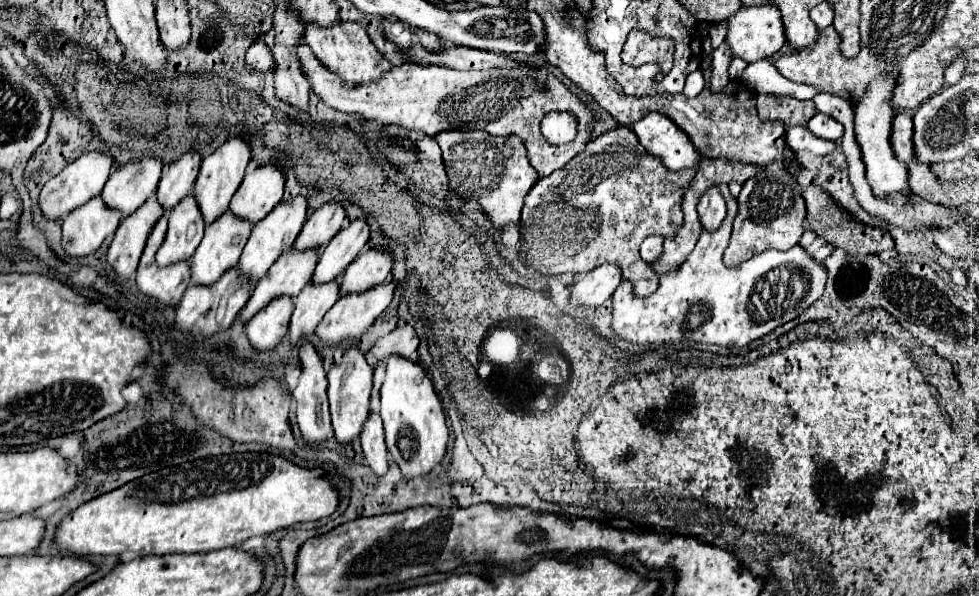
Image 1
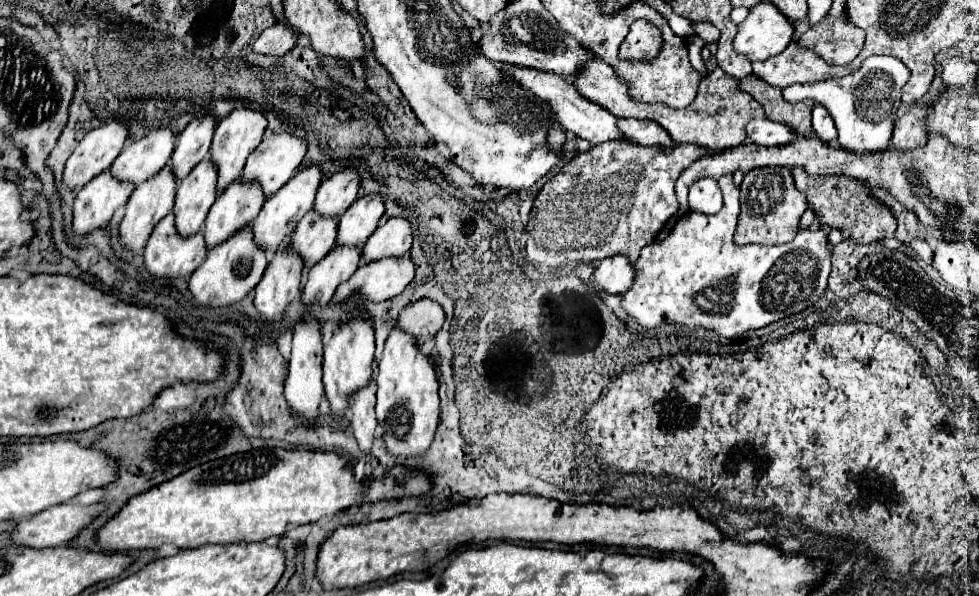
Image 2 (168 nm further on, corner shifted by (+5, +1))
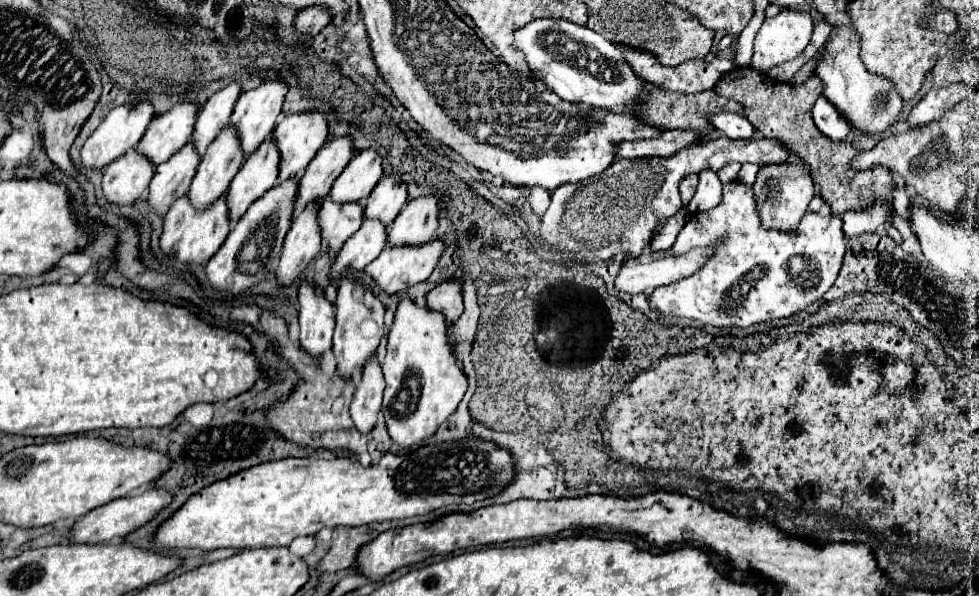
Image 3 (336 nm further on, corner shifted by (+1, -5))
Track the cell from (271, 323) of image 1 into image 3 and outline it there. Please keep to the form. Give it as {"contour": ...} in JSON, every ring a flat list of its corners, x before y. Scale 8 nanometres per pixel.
{"contour":[[310,204,292,220,276,270,276,282,280,288,288,288,292,282,296,282,302,270,322,250,322,242,318,238,318,220,314,218,316,212,318,204]]}

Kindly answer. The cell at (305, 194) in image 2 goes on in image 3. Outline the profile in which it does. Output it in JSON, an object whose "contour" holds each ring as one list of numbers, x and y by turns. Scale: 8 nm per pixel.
{"contour":[[336,138,332,142,326,142,322,150,314,156,310,166,306,168,304,176,298,182,296,198,292,202,294,212,298,208,306,208,312,202,324,200,334,184,334,180,340,176,344,166,352,158,352,140,350,138]]}

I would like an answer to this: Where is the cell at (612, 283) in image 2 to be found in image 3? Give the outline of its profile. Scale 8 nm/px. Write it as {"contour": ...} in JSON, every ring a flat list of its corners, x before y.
{"contour":[[670,250,666,252,652,252,652,254,640,254,638,258,626,258,618,276,616,276,616,290,626,292,626,294,650,294,654,288,658,286,666,286,678,278,686,278,692,274,692,270,698,270,698,266,702,266,702,262,706,262,706,258,710,256,710,250,692,250,690,254,684,256,672,256]]}

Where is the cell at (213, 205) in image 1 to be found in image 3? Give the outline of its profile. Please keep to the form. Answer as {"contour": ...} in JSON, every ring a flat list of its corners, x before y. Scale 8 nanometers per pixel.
{"contour":[[272,80,272,82,260,84,258,88,254,88,250,92,240,94,240,98,238,98,236,106,234,106,234,112,230,116,230,126,236,128,236,136,240,140,240,148,242,148,244,160,250,158,258,150,258,146,270,136,270,132,272,132,272,128,276,124,276,118,280,114,280,108,282,108,286,92,288,92,288,88,286,88,284,82]]}

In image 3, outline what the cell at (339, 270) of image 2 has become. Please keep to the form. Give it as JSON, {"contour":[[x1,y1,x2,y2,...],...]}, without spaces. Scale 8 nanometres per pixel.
{"contour":[[364,220,360,230,354,232,330,266,330,280,338,280,348,272,360,272,370,264,386,246,386,228,378,220]]}

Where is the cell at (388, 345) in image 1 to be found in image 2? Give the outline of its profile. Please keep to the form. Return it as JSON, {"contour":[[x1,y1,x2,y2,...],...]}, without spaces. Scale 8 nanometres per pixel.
{"contour":[[420,298,412,304,408,304,398,318,398,326,416,336,418,344,422,346,428,338,432,338,444,324,444,308,430,300,430,298]]}

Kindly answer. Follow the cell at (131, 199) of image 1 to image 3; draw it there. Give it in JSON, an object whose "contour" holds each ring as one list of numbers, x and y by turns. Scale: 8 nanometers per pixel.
{"contour":[[190,102,174,106,170,112,156,116,142,136,136,152,146,156,154,166,174,156,192,136,196,122,196,106]]}

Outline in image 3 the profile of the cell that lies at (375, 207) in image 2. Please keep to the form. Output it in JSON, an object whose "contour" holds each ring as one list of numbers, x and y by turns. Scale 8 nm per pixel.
{"contour":[[392,176,382,178,364,204,366,220,380,220,384,226,390,226,406,204,406,186,398,184]]}

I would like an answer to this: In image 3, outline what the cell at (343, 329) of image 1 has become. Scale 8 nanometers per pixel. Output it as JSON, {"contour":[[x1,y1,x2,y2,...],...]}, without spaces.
{"contour":[[438,240,422,244,422,246,402,246,402,248,390,248,390,246,386,246,380,252,380,256,366,266,364,272,376,282,376,286,382,292,386,292,390,296,392,294,400,294,406,288,410,288,410,286,426,280,432,274,434,266,436,266,436,262,438,262,438,258,442,254,442,250,444,250,444,246]]}

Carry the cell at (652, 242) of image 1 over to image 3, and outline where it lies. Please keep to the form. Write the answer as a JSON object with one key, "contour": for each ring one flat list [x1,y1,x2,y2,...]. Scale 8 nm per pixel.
{"contour":[[734,180,724,184,722,204,716,210,708,210,702,214,694,214,684,228,678,232,678,240,672,246,672,254,680,256,690,252,696,246,714,246,714,254,706,260,706,264,696,270,692,276,672,282,668,286,656,288,648,302,650,308,658,316,682,316,690,320,698,320,702,324,718,326,718,328,748,328,758,322,770,322,778,318,788,318,802,312,812,302,820,300,824,292,834,284,838,270,842,266,842,256,846,252,846,238,842,232,840,216,820,216,814,212,806,212,802,218,802,226,796,234,782,234,778,230,762,230,758,222,758,214,754,210,754,192,750,186]]}

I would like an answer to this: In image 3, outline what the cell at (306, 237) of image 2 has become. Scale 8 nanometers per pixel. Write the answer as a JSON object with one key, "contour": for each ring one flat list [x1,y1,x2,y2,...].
{"contour":[[328,198,322,200,318,210,318,226,322,234,322,242,328,252,338,252,342,242,358,230,362,224,362,206,360,204,334,204]]}

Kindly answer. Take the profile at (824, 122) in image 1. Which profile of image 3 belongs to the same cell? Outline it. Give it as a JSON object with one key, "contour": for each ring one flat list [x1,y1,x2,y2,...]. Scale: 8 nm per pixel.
{"contour":[[824,96,816,100,812,108,812,118,818,130,830,140,844,140,846,134,850,132,850,126,846,124,846,120,834,110,834,106]]}

